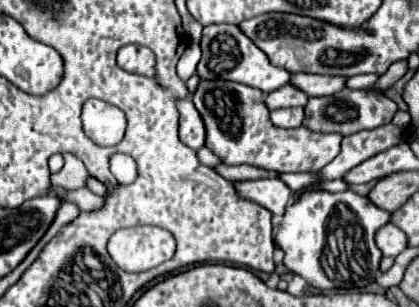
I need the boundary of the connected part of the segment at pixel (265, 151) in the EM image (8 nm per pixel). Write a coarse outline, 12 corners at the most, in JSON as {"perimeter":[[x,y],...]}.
{"perimeter":[[200,81],[206,147],[226,165],[316,173],[342,135],[270,125],[264,93]]}

